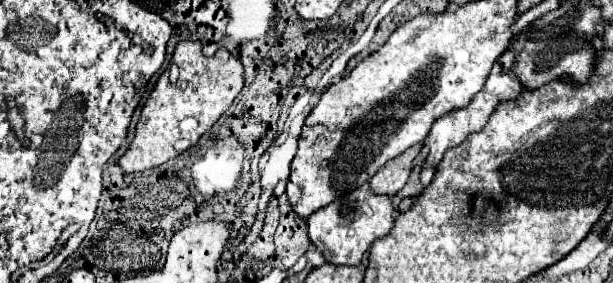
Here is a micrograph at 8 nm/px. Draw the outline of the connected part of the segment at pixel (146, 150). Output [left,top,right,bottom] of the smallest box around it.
[118,41,244,173]

